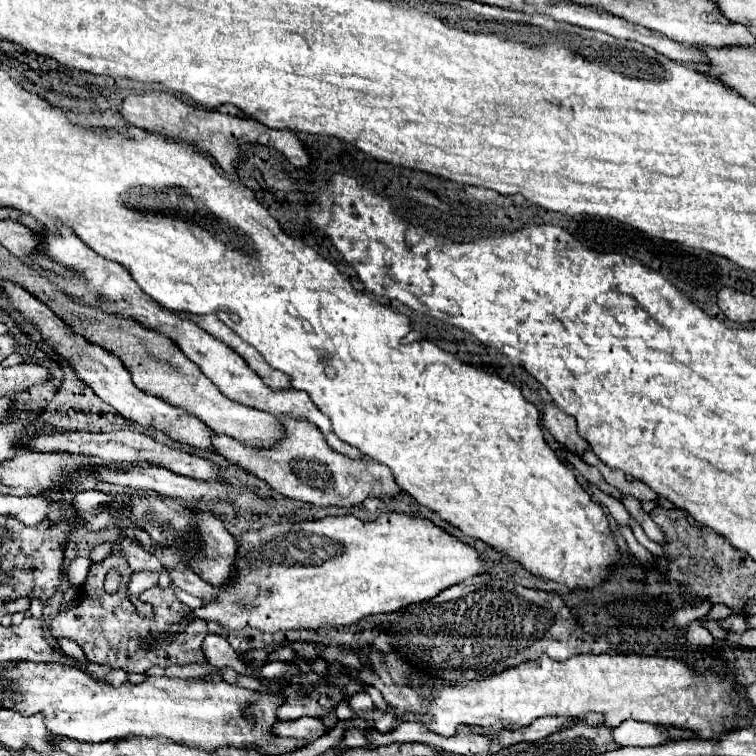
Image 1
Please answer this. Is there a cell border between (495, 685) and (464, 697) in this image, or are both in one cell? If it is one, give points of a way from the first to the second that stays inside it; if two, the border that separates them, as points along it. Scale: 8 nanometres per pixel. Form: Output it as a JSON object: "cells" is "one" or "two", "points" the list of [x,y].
{"cells":"one","points":[[480,693]]}

